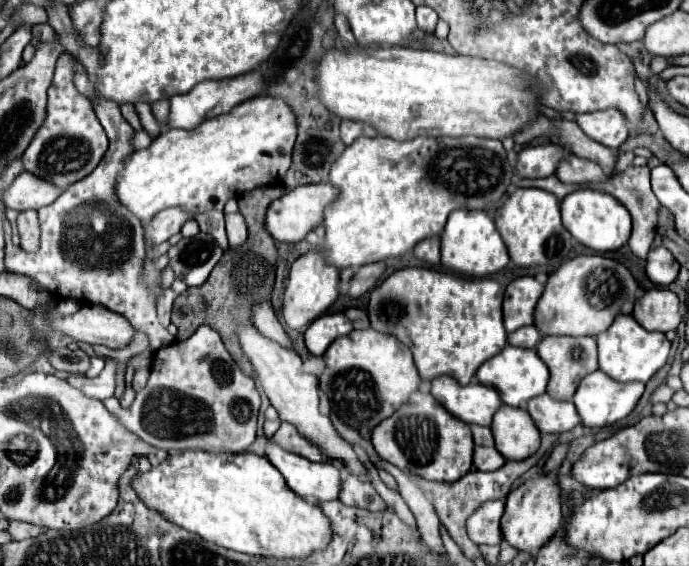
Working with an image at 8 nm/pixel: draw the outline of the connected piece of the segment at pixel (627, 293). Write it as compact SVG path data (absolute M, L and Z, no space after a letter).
M581 254L561 264L561 268L549 276L545 292L535 308L535 326L543 336L597 336L611 326L619 312L631 314L635 292L637 282L623 264L603 256Z

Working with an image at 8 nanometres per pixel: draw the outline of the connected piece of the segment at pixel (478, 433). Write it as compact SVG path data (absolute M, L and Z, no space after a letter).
M473 424L473 426L471 426L471 432L473 432L475 444L479 444L479 446L493 446L493 434L491 434L489 428Z

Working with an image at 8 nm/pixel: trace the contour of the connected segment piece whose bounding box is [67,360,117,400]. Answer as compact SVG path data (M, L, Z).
M111 360L105 364L105 370L97 378L71 374L67 376L67 382L71 382L71 386L75 386L77 390L83 390L83 394L87 394L89 398L105 400L113 396L113 390L115 390L115 368L117 368L117 362Z

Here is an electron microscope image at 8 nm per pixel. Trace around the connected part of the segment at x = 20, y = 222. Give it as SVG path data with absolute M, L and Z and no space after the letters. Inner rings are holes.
M25 210L17 216L17 228L21 236L21 248L23 250L37 250L39 246L39 222L35 210Z

